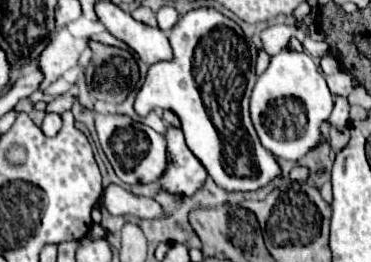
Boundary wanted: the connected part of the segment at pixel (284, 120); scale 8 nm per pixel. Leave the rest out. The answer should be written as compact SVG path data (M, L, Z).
M282 49L270 59L268 69L258 77L250 99L250 113L262 145L278 159L298 161L308 151L328 141L322 135L320 125L330 117L332 105L334 101L326 79L310 55Z

